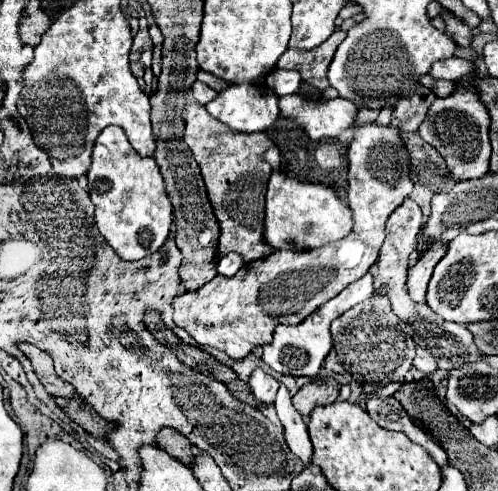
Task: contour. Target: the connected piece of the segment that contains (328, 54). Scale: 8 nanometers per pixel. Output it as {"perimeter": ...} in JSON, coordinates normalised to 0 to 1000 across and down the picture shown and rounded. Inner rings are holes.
{"perimeter":[[[675,61],[655,86],[647,86],[643,94],[635,94],[627,102],[614,102],[614,106],[574,102],[562,114],[562,126],[554,134],[566,143],[598,143],[618,171],[627,171],[631,179],[639,179],[647,187],[659,175],[659,163],[655,163],[659,130],[667,126],[671,106],[691,77],[695,77],[695,65]]]}

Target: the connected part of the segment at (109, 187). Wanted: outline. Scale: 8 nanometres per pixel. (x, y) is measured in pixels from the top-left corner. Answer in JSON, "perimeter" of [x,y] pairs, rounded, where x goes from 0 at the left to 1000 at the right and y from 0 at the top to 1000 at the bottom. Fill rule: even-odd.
{"perimeter":[[[213,257],[193,281],[193,293],[185,305],[185,334],[173,358],[177,358],[181,403],[193,420],[193,432],[189,432],[193,460],[245,530],[281,530],[289,521],[301,521],[329,497],[345,456],[345,420],[329,387],[325,354],[305,318],[281,318],[273,314],[273,305],[265,305],[253,273],[237,257]]]}

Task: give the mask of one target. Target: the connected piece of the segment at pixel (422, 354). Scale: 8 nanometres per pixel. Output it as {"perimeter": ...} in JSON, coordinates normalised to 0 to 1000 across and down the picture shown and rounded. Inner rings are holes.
{"perimeter":[[[835,709],[835,729],[831,729],[831,745],[839,749],[839,754],[847,754],[851,762],[863,762],[863,758],[871,758],[876,754],[876,733],[867,729],[867,721],[859,717],[859,713],[851,713],[851,709]]]}

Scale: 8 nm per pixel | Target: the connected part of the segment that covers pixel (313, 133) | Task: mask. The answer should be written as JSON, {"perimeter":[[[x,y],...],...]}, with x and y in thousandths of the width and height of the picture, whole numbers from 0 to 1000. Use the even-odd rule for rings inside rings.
{"perimeter":[[[606,191],[562,196],[558,204],[562,236],[594,244],[622,285],[675,281],[691,261],[699,261],[719,228],[695,200],[671,204],[618,204]]]}

